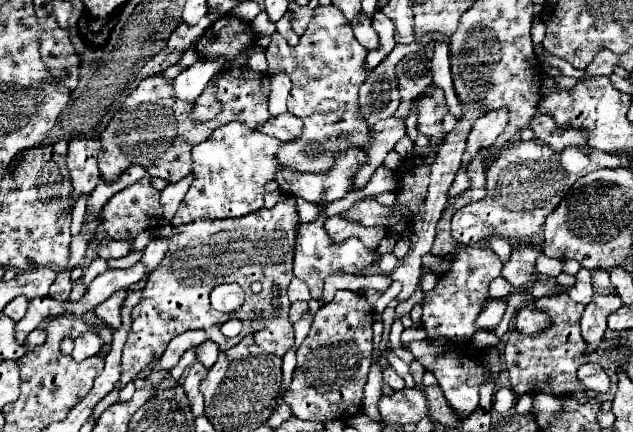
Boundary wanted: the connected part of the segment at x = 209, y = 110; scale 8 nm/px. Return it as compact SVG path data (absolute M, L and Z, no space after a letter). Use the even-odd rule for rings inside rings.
M209 81L207 87L203 89L201 97L195 99L193 119L199 121L199 123L211 121L219 115L221 109L223 109L223 105L219 105L219 101L217 101L217 85L215 85L215 81Z

